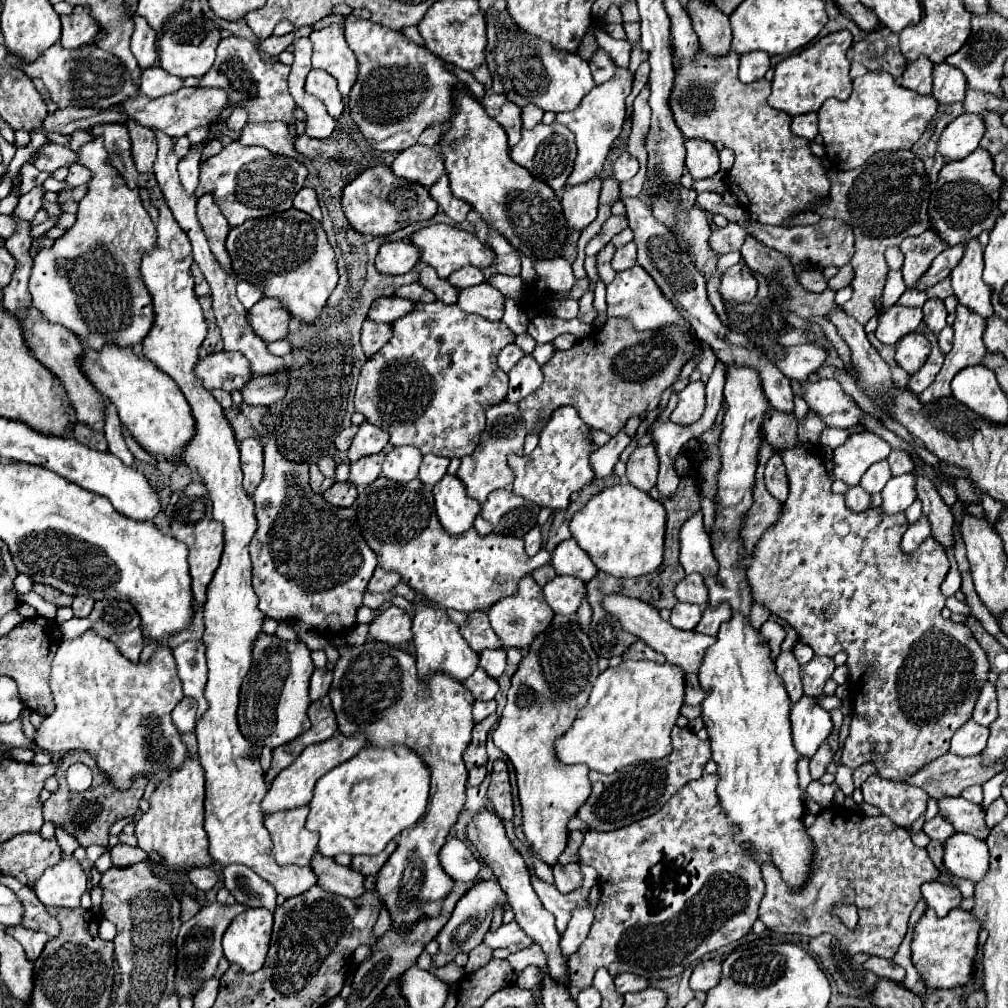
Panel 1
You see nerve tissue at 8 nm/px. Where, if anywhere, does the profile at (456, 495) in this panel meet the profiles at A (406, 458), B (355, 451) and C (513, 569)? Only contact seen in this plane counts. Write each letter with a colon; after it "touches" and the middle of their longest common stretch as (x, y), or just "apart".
A: apart
B: apart
C: touches (439, 519)

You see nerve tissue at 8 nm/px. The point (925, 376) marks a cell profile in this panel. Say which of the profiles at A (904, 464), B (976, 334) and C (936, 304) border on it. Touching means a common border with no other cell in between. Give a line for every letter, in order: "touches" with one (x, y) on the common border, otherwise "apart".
A: apart
B: touches (935, 375)
C: touches (930, 328)

